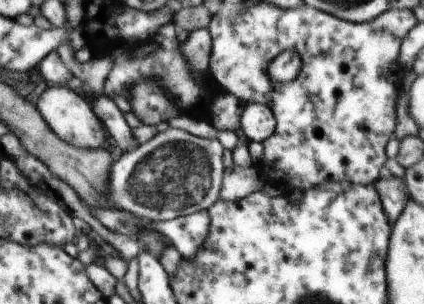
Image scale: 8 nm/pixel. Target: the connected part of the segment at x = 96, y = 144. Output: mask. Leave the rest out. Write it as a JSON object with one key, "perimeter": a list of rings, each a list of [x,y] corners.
{"perimeter":[[[66,85],[50,86],[42,92],[38,98],[37,108],[54,134],[57,134],[58,138],[66,144],[72,144],[76,148],[96,150],[96,148],[102,148],[106,141],[107,133],[103,131],[102,122],[94,114],[89,100],[85,100],[77,91],[71,90]]]}

